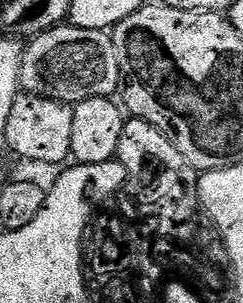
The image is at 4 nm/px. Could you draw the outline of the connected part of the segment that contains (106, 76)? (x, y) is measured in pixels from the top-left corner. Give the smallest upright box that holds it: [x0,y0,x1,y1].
[20,22,121,106]

